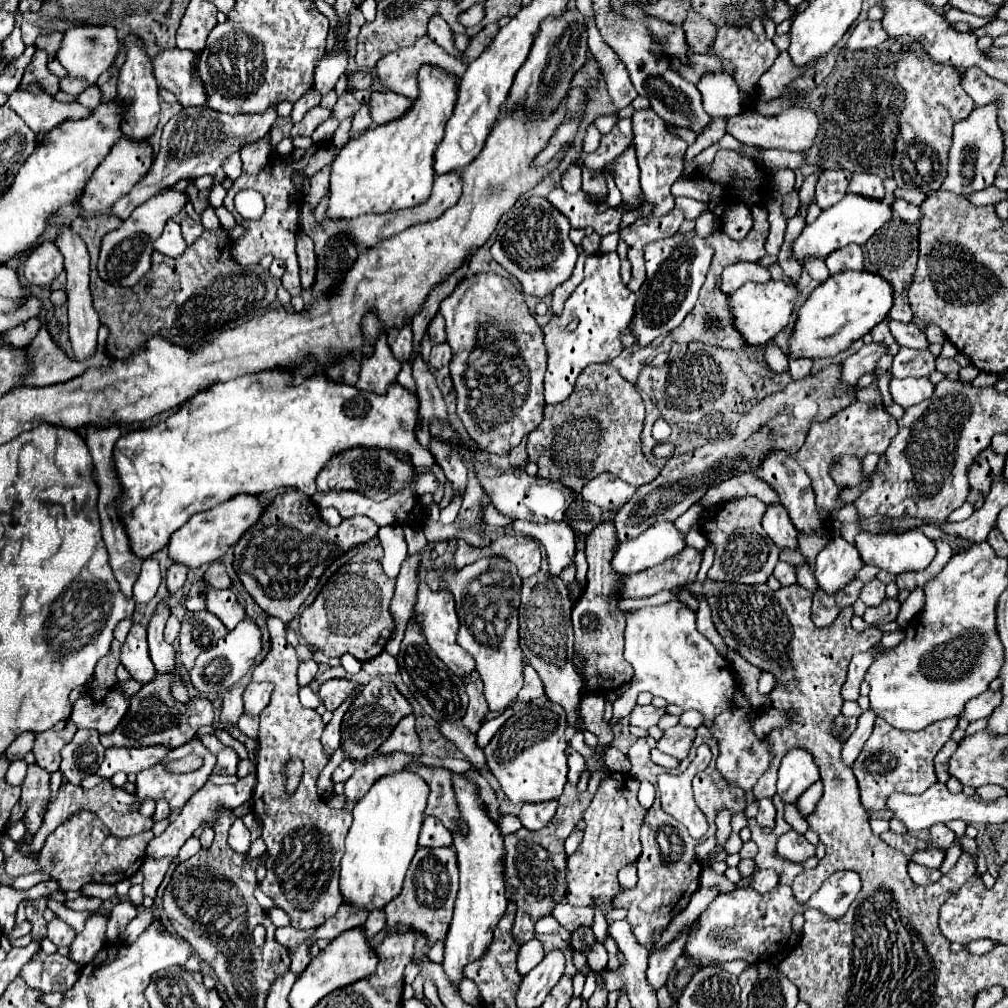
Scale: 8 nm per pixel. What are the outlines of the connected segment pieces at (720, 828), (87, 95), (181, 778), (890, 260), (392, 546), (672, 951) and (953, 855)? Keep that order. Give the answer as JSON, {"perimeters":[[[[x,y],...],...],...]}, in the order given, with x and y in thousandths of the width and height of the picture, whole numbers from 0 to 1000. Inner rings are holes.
{"perimeters":[[[[717,803],[717,805],[711,807],[711,811],[709,811],[711,834],[713,834],[715,838],[719,838],[719,834],[721,834],[723,828],[725,828],[725,809],[727,809],[727,807],[723,807],[723,803]]],[[[94,84],[94,86],[88,86],[86,90],[82,90],[80,94],[76,94],[76,102],[88,106],[88,108],[94,108],[98,102],[100,102],[102,94],[100,94],[100,88]]],[[[197,733],[186,735],[184,739],[172,743],[170,749],[164,751],[158,759],[148,761],[148,763],[144,763],[144,765],[140,765],[140,767],[136,769],[136,777],[134,777],[134,791],[136,791],[136,795],[134,795],[134,797],[136,797],[136,799],[142,799],[144,793],[152,793],[152,795],[156,795],[156,793],[164,793],[164,795],[168,797],[170,805],[180,803],[180,801],[191,791],[191,787],[195,787],[195,785],[205,777],[205,773],[207,773],[207,769],[209,769],[209,765],[211,765],[211,761],[213,761],[213,755],[215,755],[213,749],[211,749],[211,747],[209,747],[209,745],[197,735]],[[188,747],[199,749],[199,751],[203,753],[203,759],[201,759],[199,763],[195,763],[195,765],[182,767],[182,769],[172,769],[172,767],[166,767],[166,765],[164,765],[164,757],[168,757],[168,755],[172,755],[172,753],[180,753],[180,751],[184,751],[184,749],[188,749]]],[[[888,217],[888,219],[880,219],[870,231],[866,231],[866,235],[858,243],[858,249],[864,257],[864,261],[866,263],[870,261],[870,271],[878,279],[882,279],[886,285],[888,301],[882,309],[882,314],[888,318],[894,318],[894,320],[904,320],[904,316],[906,316],[906,311],[904,311],[904,305],[900,299],[900,285],[904,281],[904,275],[906,275],[906,269],[910,263],[910,251],[912,251],[910,249],[910,245],[912,245],[910,231],[912,231],[912,227],[908,223],[902,223],[894,217]]],[[[384,521],[384,523],[376,525],[374,533],[376,533],[380,547],[382,547],[382,553],[380,553],[380,559],[378,559],[380,566],[386,572],[392,574],[398,559],[404,553],[404,539],[402,539],[402,533],[400,533],[400,525],[396,521]]],[[[682,920],[676,930],[672,934],[668,934],[662,941],[656,941],[656,943],[648,943],[644,947],[644,961],[642,961],[642,973],[644,977],[654,983],[660,975],[662,975],[662,969],[664,969],[664,963],[668,961],[668,955],[672,949],[676,949],[678,945],[678,938],[682,934],[682,926],[686,924],[686,920]]],[[[947,836],[943,842],[939,842],[938,844],[938,854],[934,856],[934,866],[939,866],[947,856],[949,856],[949,852],[951,852],[951,848],[953,848],[953,838],[951,836]]]]}

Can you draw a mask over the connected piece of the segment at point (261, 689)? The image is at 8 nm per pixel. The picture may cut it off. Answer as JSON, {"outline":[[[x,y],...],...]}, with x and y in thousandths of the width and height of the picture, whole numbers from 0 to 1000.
{"outline":[[[249,676],[241,688],[241,695],[243,695],[243,705],[247,709],[257,709],[259,703],[267,697],[267,691],[269,691],[269,686],[271,686],[271,680],[267,680],[265,676],[261,678],[253,678]]]}

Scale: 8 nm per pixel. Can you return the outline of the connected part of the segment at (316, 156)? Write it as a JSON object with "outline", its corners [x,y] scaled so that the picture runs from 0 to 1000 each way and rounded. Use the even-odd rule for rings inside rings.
{"outline":[[[320,140],[320,142],[311,142],[311,146],[307,150],[301,148],[291,148],[287,154],[275,154],[269,156],[265,166],[259,168],[255,174],[247,174],[241,172],[233,184],[225,189],[225,195],[221,199],[221,203],[233,213],[235,221],[243,226],[242,232],[231,240],[230,253],[238,263],[246,264],[256,262],[261,253],[269,251],[271,255],[279,255],[283,259],[283,273],[281,273],[281,285],[289,291],[289,293],[299,293],[299,281],[297,281],[297,263],[295,263],[295,251],[293,251],[293,237],[295,237],[295,227],[297,227],[297,207],[299,207],[299,199],[301,193],[299,189],[293,188],[291,184],[291,176],[293,174],[303,174],[303,176],[311,176],[313,172],[316,172],[320,166],[328,164],[334,156],[334,146],[328,140]],[[239,188],[253,188],[263,195],[263,211],[261,215],[254,219],[245,219],[235,211],[233,203],[231,203],[231,195],[239,189]]]}

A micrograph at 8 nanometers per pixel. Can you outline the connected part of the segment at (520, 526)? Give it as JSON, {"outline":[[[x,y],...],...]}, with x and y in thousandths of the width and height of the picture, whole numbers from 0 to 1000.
{"outline":[[[511,517],[505,521],[507,525],[513,525],[519,531],[533,533],[541,547],[543,547],[543,559],[545,559],[545,568],[547,570],[557,570],[557,566],[563,561],[568,561],[568,535],[569,529],[561,519],[521,519],[521,517]]]}

